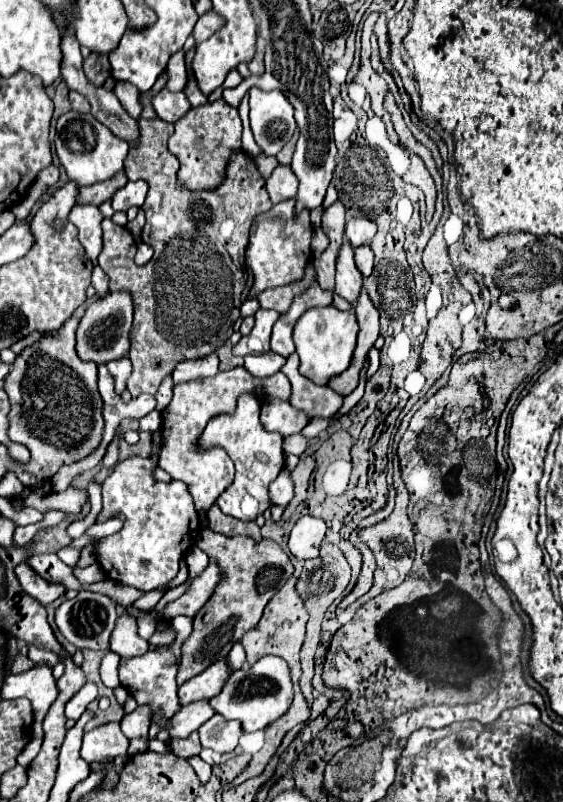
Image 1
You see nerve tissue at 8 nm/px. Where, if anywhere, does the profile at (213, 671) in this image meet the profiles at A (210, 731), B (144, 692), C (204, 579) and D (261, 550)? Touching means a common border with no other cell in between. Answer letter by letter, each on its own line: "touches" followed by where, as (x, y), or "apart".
A: apart
B: touches (178, 696)
C: apart
D: touches (202, 670)

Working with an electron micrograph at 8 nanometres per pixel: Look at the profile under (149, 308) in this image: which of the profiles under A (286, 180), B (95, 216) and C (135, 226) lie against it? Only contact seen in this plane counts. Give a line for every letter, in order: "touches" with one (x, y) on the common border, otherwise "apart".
A: touches (268, 193)
B: touches (102, 239)
C: touches (144, 222)

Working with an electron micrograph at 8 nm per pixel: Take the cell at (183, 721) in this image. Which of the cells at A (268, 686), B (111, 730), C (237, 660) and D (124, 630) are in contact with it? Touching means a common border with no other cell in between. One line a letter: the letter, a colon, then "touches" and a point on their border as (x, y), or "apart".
A: touches (211, 707)
B: apart
C: apart
D: apart

